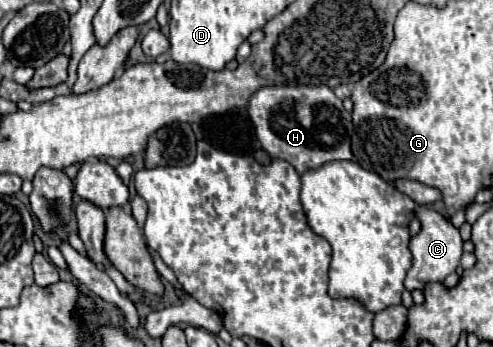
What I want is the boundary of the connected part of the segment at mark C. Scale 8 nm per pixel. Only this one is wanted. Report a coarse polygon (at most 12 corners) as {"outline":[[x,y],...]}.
{"outline":[[420,205],[404,287],[444,281],[460,263],[458,229]]}

